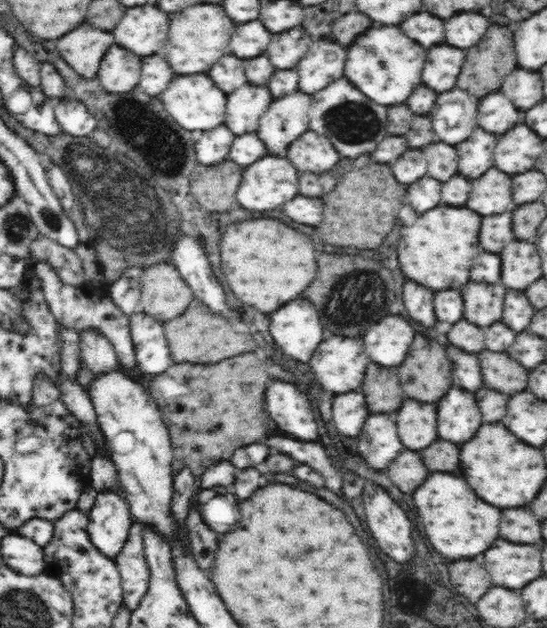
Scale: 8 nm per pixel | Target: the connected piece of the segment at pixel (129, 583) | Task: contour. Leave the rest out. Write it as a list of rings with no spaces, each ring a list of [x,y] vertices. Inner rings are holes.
[[[133,522],[122,550],[115,558],[122,581],[123,608],[133,611],[148,589],[149,566],[144,554],[142,524]]]

